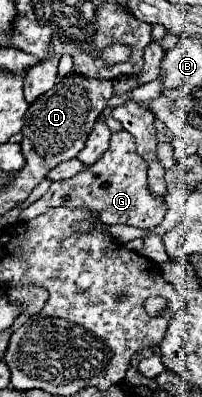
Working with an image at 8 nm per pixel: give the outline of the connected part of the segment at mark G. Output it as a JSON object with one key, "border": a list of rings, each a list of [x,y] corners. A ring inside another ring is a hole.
{"border":[[[117,131],[111,135],[109,149],[101,155],[101,159],[87,167],[85,171],[69,177],[65,181],[51,183],[49,191],[33,205],[21,211],[19,221],[27,223],[51,207],[85,207],[95,213],[105,225],[133,225],[139,229],[153,229],[165,217],[165,201],[155,197],[147,187],[147,163],[137,157],[135,139],[127,131]]]}

